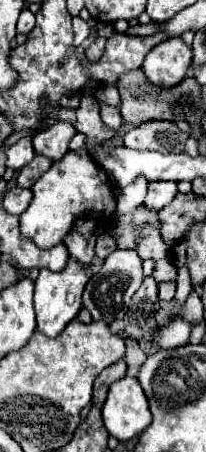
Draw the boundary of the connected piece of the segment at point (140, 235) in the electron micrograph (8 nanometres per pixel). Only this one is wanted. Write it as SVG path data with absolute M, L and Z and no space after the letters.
M142 204L130 214L116 216L116 224L108 224L106 232L116 240L118 248L134 250L142 260L156 260L156 270L152 274L156 282L176 280L176 266L170 266L170 262L166 260L168 246L160 236L158 212L146 210L146 206Z

